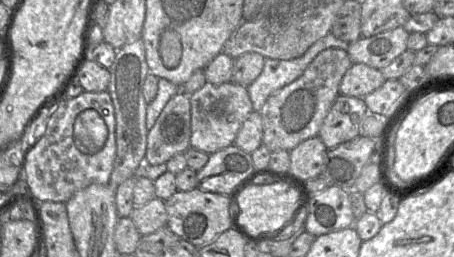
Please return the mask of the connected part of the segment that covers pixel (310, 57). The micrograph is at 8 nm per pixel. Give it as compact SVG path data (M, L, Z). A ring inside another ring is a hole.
M330 32L316 41L301 57L291 60L266 58L261 74L247 87L253 110L259 112L272 93L298 79L323 50L340 48L347 52L348 47L349 43Z

